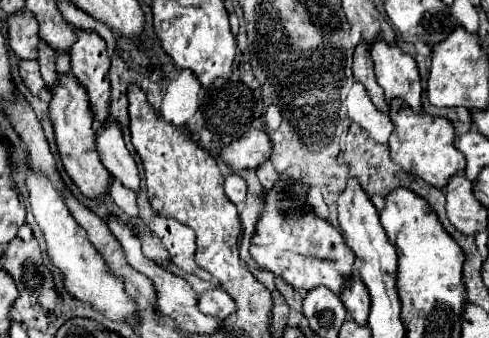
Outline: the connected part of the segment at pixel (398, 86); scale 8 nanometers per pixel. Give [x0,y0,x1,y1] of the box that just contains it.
[371,39,421,113]

